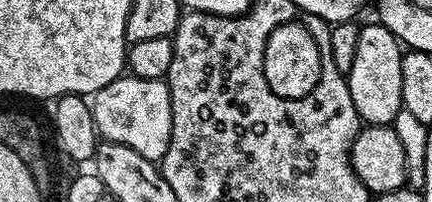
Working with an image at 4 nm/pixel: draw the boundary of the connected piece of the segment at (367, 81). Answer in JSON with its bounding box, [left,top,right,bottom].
[347,21,403,127]

